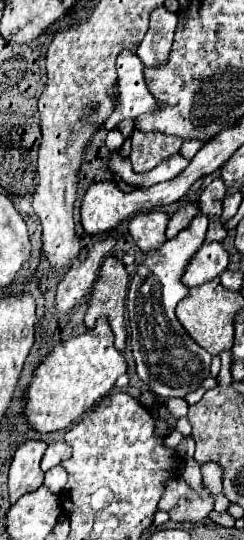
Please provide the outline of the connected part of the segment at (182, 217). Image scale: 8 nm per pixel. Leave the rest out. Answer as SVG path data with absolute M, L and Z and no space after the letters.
M188 202L184 204L178 212L172 214L168 228L166 228L166 236L174 238L180 230L184 230L186 226L190 226L190 222L194 220L194 214L200 214L200 204L198 202Z

